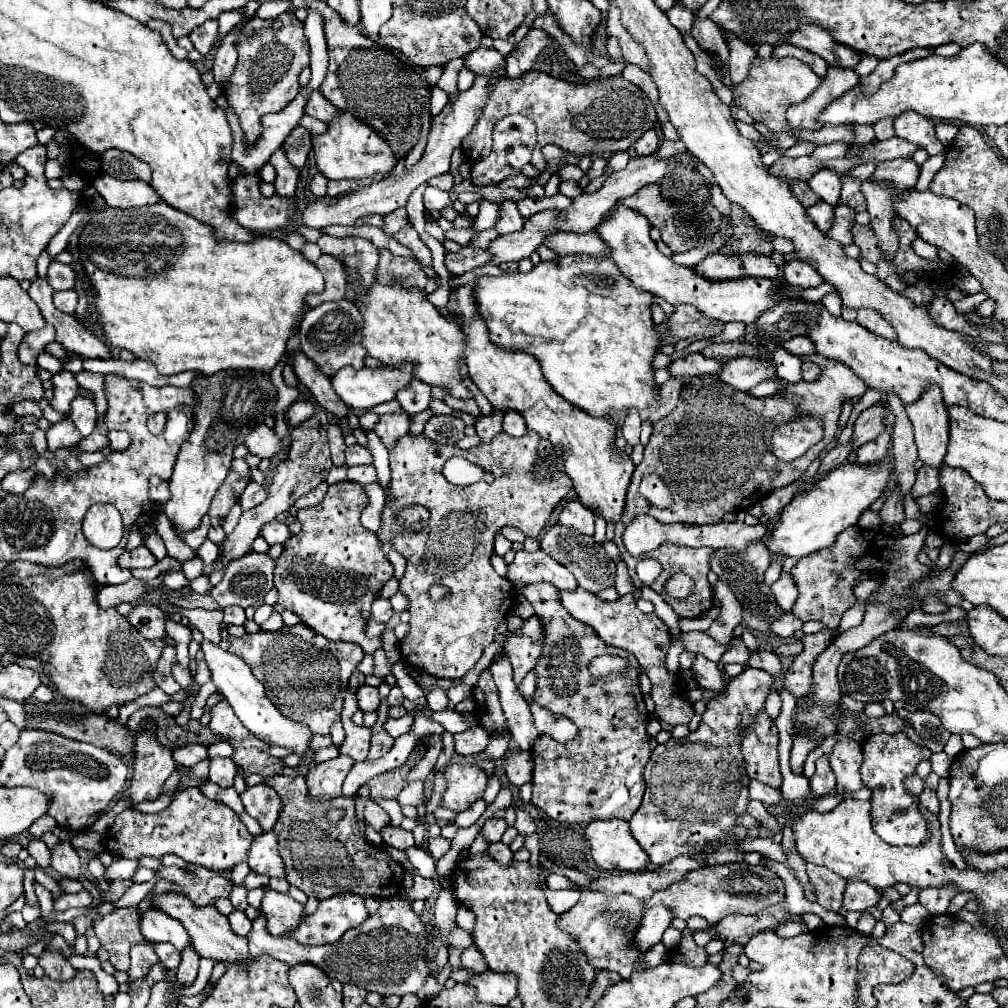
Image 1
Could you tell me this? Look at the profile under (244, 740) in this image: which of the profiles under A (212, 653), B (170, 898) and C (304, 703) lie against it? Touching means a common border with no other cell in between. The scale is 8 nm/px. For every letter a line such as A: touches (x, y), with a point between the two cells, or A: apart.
A: touches (242, 723)
B: apart
C: apart

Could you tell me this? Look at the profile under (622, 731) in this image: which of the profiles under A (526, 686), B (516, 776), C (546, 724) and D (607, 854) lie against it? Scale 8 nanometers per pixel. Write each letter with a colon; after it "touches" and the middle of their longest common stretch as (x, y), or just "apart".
A: touches (535, 684)
B: touches (533, 766)
C: touches (563, 717)
D: touches (608, 819)

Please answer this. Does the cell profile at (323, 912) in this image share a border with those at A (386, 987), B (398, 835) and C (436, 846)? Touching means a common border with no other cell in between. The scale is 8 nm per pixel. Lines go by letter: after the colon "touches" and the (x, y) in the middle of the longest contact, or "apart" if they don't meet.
A: touches (329, 942)
B: apart
C: apart

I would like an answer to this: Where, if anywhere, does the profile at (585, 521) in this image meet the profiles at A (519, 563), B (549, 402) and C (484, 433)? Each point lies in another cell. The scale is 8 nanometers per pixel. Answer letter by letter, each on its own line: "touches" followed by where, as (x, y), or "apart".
A: apart
B: touches (583, 504)
C: apart

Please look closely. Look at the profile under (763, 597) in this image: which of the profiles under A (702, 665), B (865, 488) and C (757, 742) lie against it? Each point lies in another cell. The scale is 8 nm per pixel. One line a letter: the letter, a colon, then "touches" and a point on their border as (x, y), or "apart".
A: apart
B: touches (767, 549)
C: apart

